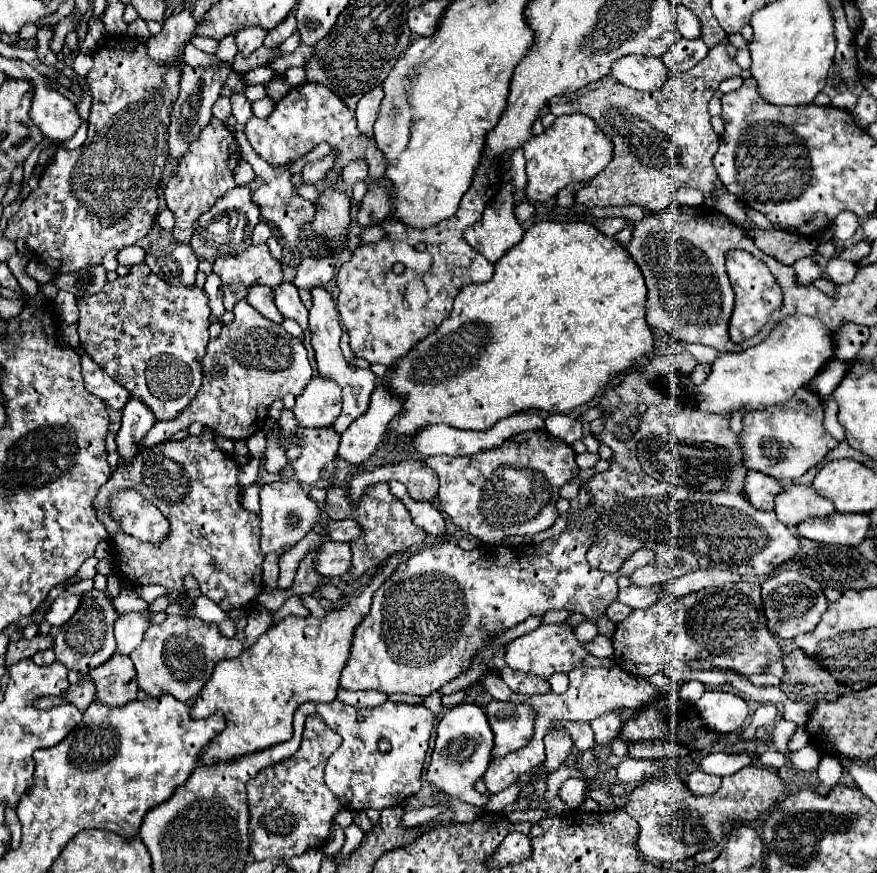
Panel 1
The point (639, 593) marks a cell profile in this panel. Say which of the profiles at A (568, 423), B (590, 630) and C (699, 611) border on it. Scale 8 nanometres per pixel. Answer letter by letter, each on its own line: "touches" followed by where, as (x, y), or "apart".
A: apart
B: apart
C: touches (649, 605)

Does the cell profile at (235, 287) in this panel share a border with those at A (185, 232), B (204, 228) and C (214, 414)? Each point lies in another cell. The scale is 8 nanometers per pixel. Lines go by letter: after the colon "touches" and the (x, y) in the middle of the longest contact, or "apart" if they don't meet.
A: apart
B: touches (231, 255)
C: touches (237, 301)

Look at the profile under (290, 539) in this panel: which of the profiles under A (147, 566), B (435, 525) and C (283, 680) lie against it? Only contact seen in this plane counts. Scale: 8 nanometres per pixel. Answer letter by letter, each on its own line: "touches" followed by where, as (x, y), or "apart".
A: touches (260, 535)
B: apart
C: apart

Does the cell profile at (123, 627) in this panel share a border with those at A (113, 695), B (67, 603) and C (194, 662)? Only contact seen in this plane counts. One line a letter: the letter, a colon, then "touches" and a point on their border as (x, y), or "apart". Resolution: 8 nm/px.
A: touches (121, 653)
B: apart
C: touches (141, 641)

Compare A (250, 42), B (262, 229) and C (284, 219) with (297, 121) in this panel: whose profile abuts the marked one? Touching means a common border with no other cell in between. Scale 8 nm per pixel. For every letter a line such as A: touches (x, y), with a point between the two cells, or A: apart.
A: apart
B: apart
C: touches (259, 154)

